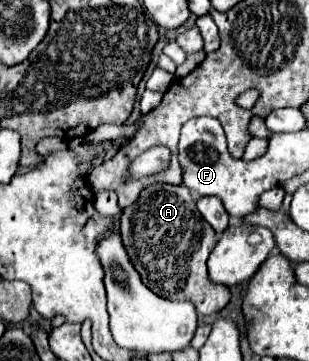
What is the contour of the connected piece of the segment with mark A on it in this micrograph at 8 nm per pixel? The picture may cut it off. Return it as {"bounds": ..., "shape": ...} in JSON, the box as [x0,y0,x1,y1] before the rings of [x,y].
{"bounds":[119,182,231,316],"shape":[[[157,182],[141,190],[137,202],[123,208],[119,218],[123,244],[143,284],[161,298],[193,302],[201,316],[219,312],[231,298],[229,288],[213,284],[207,276],[207,258],[217,244],[217,234],[211,224],[207,224],[207,220],[203,224],[203,220],[195,198],[183,184]]]}

